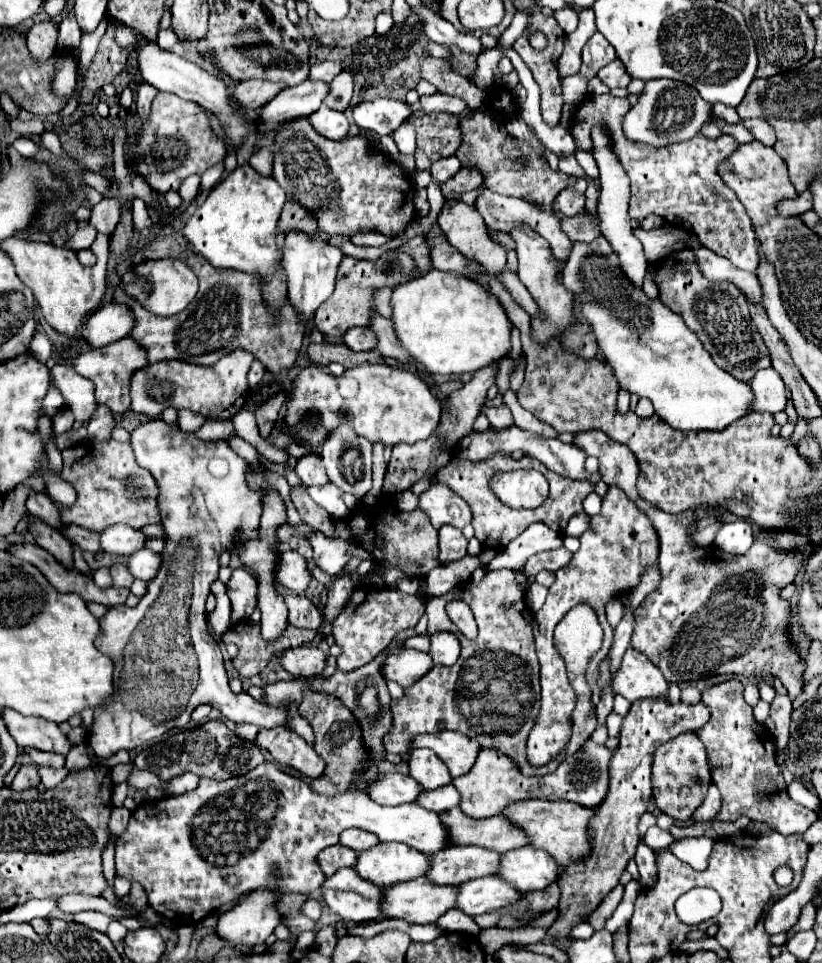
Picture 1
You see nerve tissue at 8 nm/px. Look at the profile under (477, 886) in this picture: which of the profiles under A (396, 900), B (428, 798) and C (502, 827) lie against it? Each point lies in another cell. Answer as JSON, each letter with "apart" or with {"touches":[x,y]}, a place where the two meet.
{"A":{"touches":[456,896]},"B":"apart","C":"apart"}

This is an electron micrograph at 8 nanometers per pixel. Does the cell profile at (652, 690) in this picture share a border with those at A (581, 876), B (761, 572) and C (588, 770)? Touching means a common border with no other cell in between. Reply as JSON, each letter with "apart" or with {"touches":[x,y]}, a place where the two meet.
{"A":{"touches":[649,698]},"B":{"touches":[651,661]},"C":"apart"}

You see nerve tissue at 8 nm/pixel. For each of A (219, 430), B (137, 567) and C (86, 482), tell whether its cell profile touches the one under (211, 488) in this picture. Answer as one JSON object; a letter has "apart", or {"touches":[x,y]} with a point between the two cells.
{"A":{"touches":[207,441]},"B":{"touches":[159,570]},"C":{"touches":[151,475]}}

